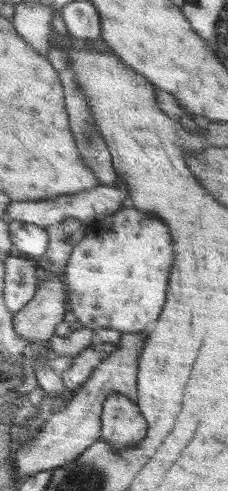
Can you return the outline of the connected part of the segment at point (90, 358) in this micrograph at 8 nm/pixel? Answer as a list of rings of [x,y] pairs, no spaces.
[[[96,342],[87,347],[81,354],[73,356],[71,367],[61,373],[60,379],[66,389],[76,392],[87,379],[94,373],[93,369],[101,364],[103,359],[118,351],[116,344],[103,344]]]

